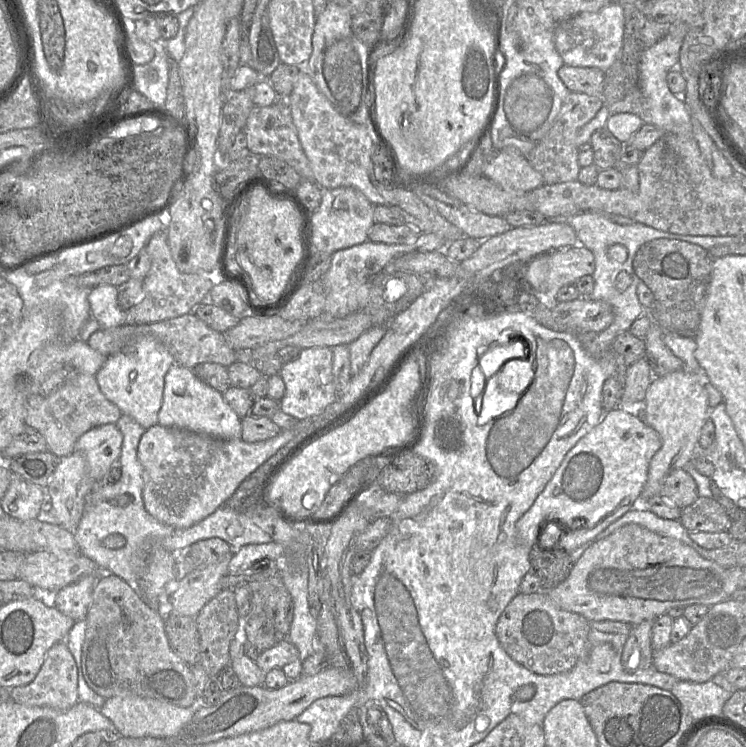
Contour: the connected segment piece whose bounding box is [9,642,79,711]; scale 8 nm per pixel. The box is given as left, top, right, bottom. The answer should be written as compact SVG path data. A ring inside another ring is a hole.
M65 642L54 644L46 653L36 677L29 684L10 689L10 700L25 706L50 707L66 711L79 702L78 669Z

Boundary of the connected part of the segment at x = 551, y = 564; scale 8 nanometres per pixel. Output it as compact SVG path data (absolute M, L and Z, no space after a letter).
M535 544L530 549L531 571L541 581L541 590L550 590L569 576L574 562L569 553L559 549L543 549Z

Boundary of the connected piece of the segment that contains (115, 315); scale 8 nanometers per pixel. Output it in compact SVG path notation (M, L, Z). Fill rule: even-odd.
M101 285L90 290L88 294L90 314L102 329L125 325L127 311L118 303L118 288L113 285Z

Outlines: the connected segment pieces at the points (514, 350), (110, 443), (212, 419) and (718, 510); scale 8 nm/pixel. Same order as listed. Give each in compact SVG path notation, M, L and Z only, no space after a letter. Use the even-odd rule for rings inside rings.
M511 340L505 345L492 346L480 356L479 368L485 378L484 391L487 380L498 373L508 360L520 359L518 353L525 353L525 343L522 340Z
M106 424L90 429L75 443L74 451L81 453L86 460L88 475L93 481L102 481L122 452L123 435L116 424Z
M174 364L165 376L165 388L158 424L188 429L222 440L241 439L242 420L224 400L223 394L202 382L193 370Z
M699 496L695 502L682 509L679 521L689 532L728 531L730 518L713 497Z

